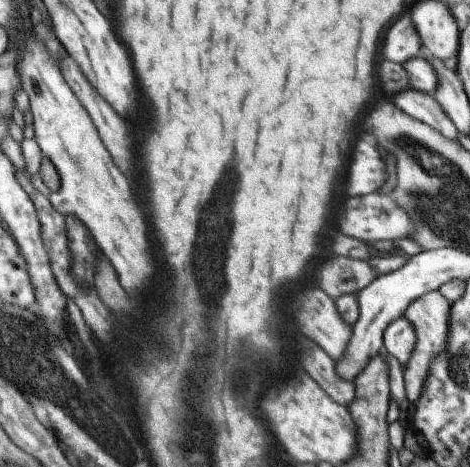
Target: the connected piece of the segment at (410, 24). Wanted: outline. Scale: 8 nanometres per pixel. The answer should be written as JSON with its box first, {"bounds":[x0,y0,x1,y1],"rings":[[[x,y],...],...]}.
{"bounds":[387,17,422,63],"rings":[[[411,17],[399,19],[399,25],[395,23],[393,29],[389,29],[387,35],[387,57],[395,63],[405,63],[410,59],[422,55],[422,37]]]}

